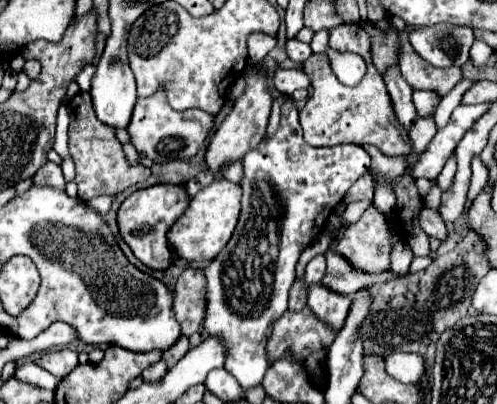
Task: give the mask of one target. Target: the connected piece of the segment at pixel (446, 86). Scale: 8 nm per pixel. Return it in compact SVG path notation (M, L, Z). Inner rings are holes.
M407 31L401 33L403 37L403 53L399 53L399 69L405 81L411 81L413 89L429 89L437 91L439 95L447 95L461 79L463 73L459 67L435 69L427 65L411 45L407 45Z

